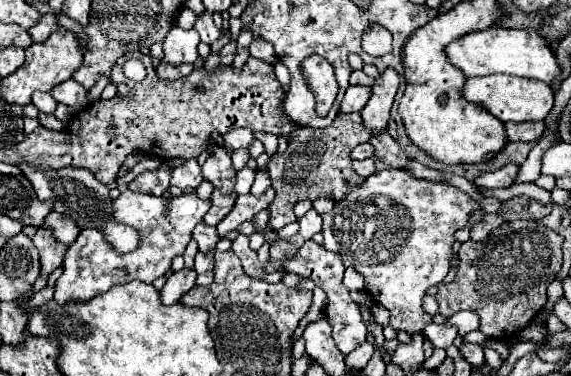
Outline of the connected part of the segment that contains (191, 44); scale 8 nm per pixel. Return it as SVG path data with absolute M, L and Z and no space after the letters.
M172 27L170 33L164 39L164 63L170 63L174 67L182 65L182 63L194 63L198 59L198 31L196 29L180 29L180 27Z

